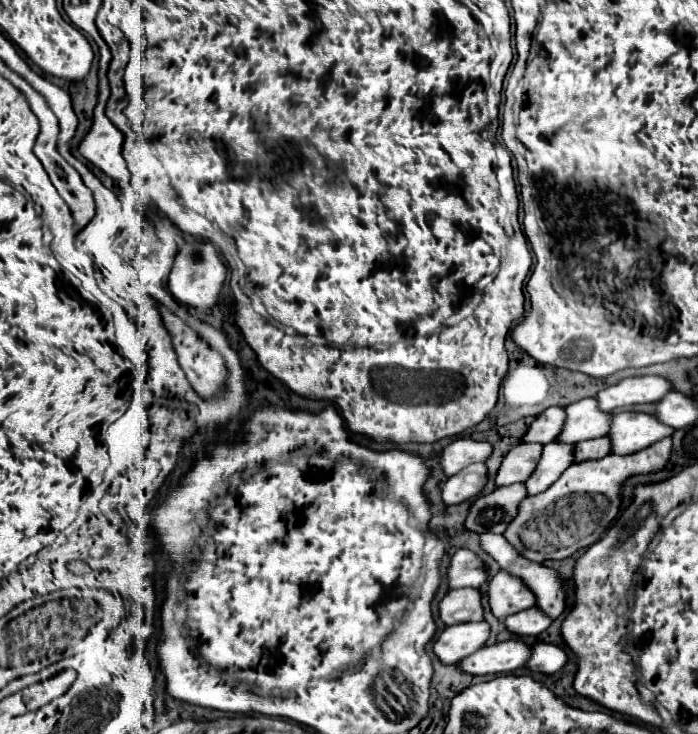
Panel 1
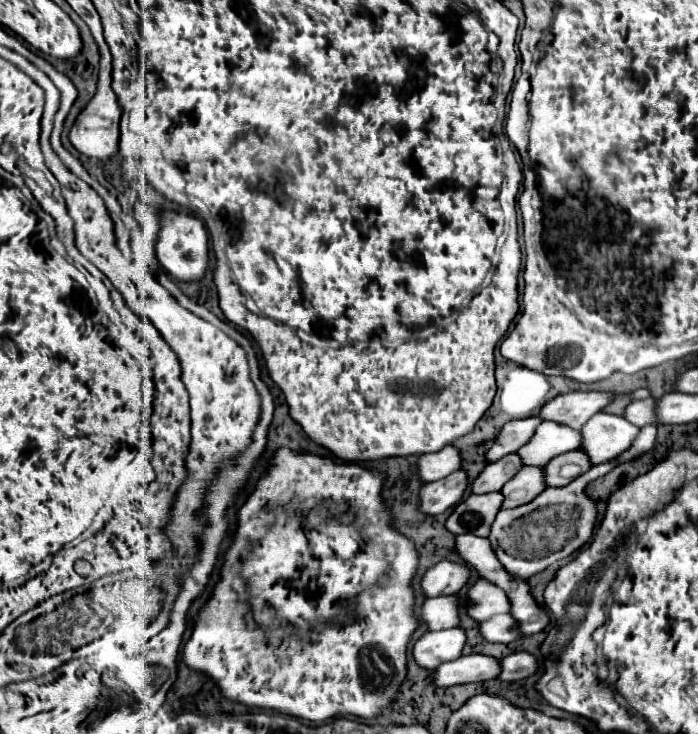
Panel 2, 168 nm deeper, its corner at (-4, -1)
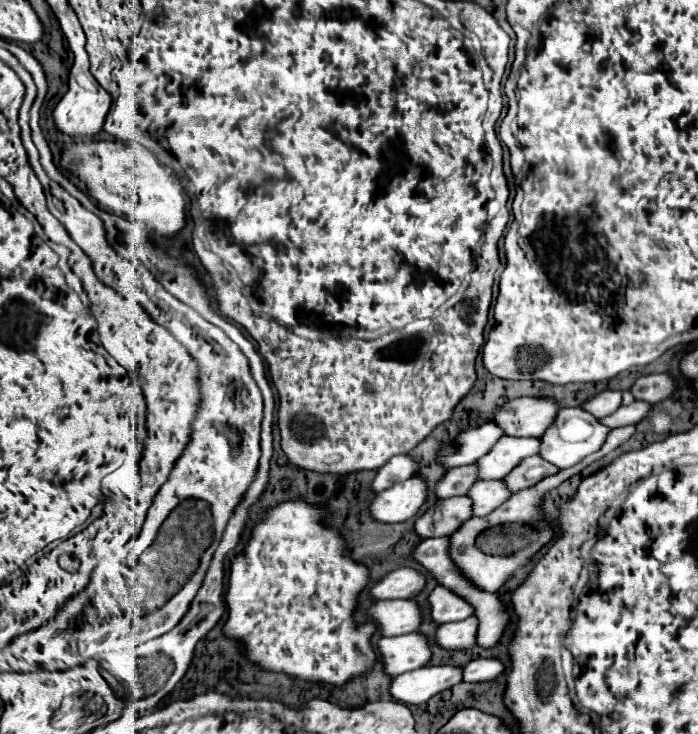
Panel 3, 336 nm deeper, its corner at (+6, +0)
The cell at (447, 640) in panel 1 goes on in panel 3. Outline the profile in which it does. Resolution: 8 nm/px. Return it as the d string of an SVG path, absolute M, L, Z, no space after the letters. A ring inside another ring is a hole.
M419 632L395 636L395 638L379 638L377 652L383 664L383 672L391 678L421 668L431 658L427 638L421 636Z

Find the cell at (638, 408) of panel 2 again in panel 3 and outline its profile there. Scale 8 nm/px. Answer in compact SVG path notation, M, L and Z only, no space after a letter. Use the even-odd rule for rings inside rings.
M603 390L603 392L597 392L595 396L591 396L589 400L585 400L581 408L591 412L595 418L603 418L603 416L615 412L619 406L621 406L621 392Z

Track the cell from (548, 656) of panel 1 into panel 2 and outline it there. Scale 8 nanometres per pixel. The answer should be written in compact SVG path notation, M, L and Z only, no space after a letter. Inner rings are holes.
M517 651L513 655L503 657L501 665L503 665L503 671L499 675L501 681L519 681L537 671L537 659L527 651Z

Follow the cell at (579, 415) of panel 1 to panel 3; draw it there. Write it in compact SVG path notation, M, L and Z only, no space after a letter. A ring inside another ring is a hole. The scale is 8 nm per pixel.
M501 436L489 454L477 460L479 480L501 480L505 478L523 458L535 456L539 452L537 438L511 438Z

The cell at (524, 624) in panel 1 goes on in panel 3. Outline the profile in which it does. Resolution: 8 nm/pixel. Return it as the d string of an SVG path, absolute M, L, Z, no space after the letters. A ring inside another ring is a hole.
M469 616L461 622L439 624L435 642L443 650L463 650L475 646L475 636L477 636L477 618Z

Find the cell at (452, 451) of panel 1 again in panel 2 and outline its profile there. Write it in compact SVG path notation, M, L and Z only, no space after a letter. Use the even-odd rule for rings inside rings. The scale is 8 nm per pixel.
M447 445L441 451L425 453L419 457L419 477L421 481L437 481L449 473L461 469L463 457L455 445Z

